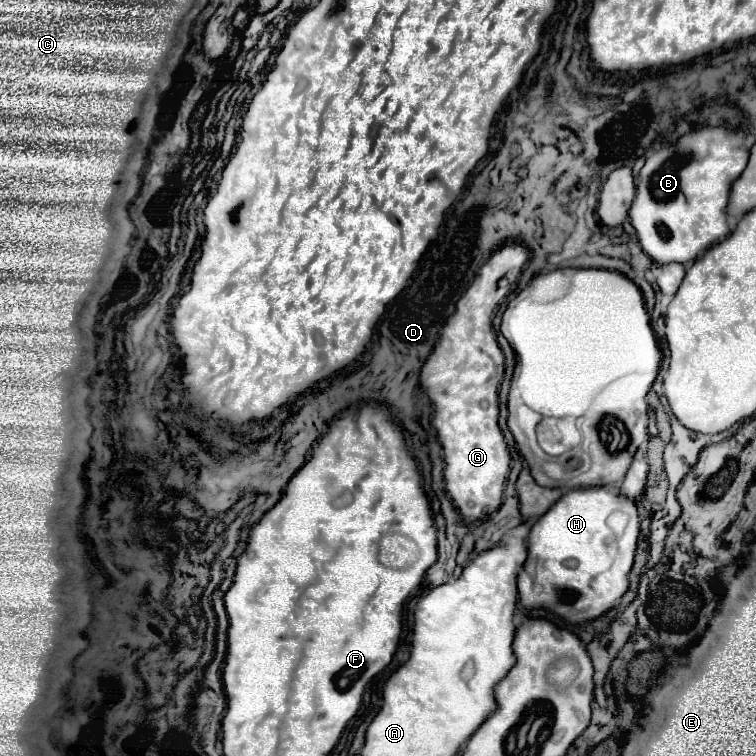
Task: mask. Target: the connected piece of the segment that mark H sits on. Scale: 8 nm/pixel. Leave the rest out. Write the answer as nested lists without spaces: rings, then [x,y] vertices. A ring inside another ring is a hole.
[[[613,486],[605,488],[577,488],[561,496],[531,528],[529,532],[529,554],[519,574],[519,604],[527,610],[545,608],[565,622],[583,624],[603,616],[609,608],[629,588],[629,570],[633,566],[637,538],[639,538],[639,512],[633,500],[619,496],[619,490]],[[565,560],[577,560],[577,568],[567,568]]]

